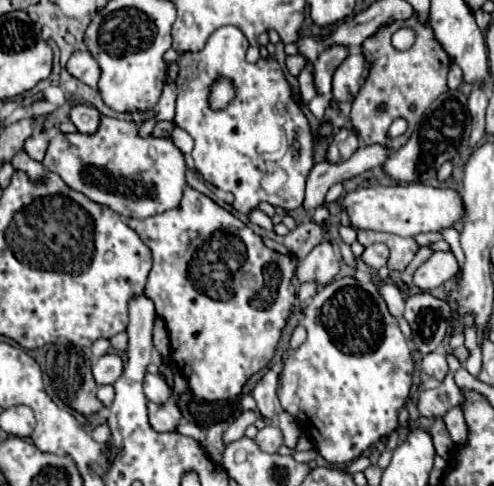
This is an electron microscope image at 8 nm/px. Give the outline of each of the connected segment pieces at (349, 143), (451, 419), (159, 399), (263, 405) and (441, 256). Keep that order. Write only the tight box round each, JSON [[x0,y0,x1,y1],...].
[[326,130,360,162],[444,407,469,444],[144,374,170,404],[252,368,278,420],[414,252,458,290]]

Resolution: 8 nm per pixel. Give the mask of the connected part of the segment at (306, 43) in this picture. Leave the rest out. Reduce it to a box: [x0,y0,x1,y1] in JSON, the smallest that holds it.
[298,38,320,62]

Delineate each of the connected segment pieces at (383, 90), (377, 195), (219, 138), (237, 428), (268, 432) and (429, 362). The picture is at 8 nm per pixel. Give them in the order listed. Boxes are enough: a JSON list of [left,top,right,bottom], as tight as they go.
[[350,18,450,152],[340,184,462,236],[174,26,314,214],[224,412,254,446],[254,424,282,454],[422,352,448,380]]

